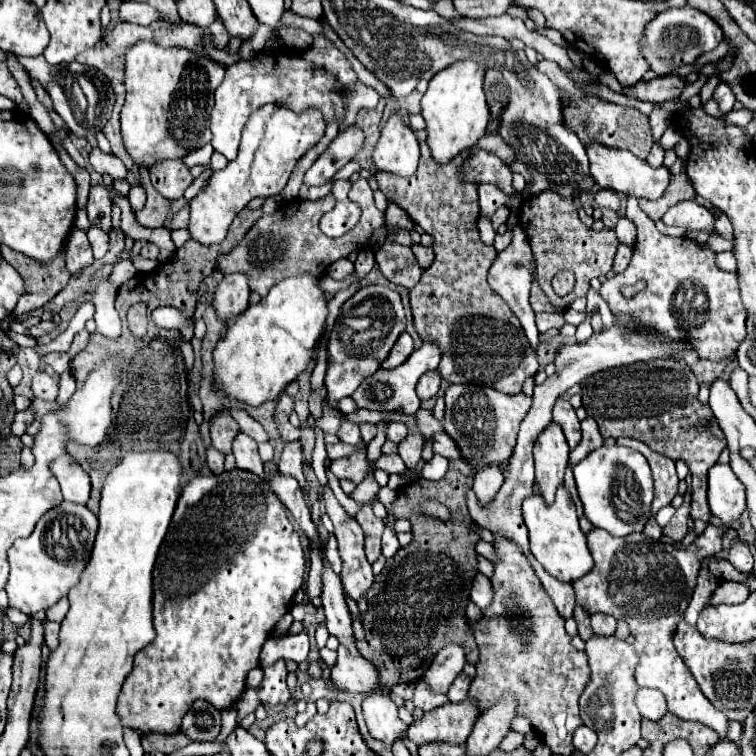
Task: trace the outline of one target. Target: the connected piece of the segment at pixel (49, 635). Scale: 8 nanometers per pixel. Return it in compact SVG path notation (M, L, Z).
M44 621L44 641L50 649L56 649L58 647L58 631L60 631L60 623L56 621Z

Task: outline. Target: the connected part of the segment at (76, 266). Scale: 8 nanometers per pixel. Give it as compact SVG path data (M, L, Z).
M82 229L72 231L70 241L66 243L66 255L68 255L66 261L68 261L68 271L70 273L76 273L76 271L94 263L86 231L82 231Z

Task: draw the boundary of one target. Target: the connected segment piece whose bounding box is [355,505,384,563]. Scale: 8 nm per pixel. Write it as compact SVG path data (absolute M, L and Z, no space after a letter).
M370 505L362 507L362 511L355 516L355 519L364 531L366 557L370 563L374 563L382 553L380 551L380 537L384 531L384 521L372 513Z

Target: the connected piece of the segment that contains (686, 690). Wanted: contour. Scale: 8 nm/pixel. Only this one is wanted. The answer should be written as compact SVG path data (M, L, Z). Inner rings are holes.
M708 525L706 531L694 543L690 543L690 547L676 549L674 545L668 545L662 541L652 541L644 533L630 533L626 537L612 537L604 529L592 529L588 533L588 549L590 549L596 565L588 575L584 575L582 579L578 579L574 583L578 605L584 607L588 613L612 615L612 617L624 619L628 623L630 635L634 637L634 649L638 653L638 665L636 665L638 685L640 687L654 687L654 689L662 691L670 713L678 715L684 721L704 723L704 725L712 727L720 737L726 737L728 719L724 719L724 715L720 715L720 711L716 711L716 707L712 707L712 703L708 703L708 699L702 695L690 669L684 665L682 657L674 649L672 637L674 637L674 631L676 631L680 617L684 615L684 611L688 607L688 599L692 597L696 577L702 567L702 559L722 551L722 533L724 531L726 529L718 529L718 527Z

